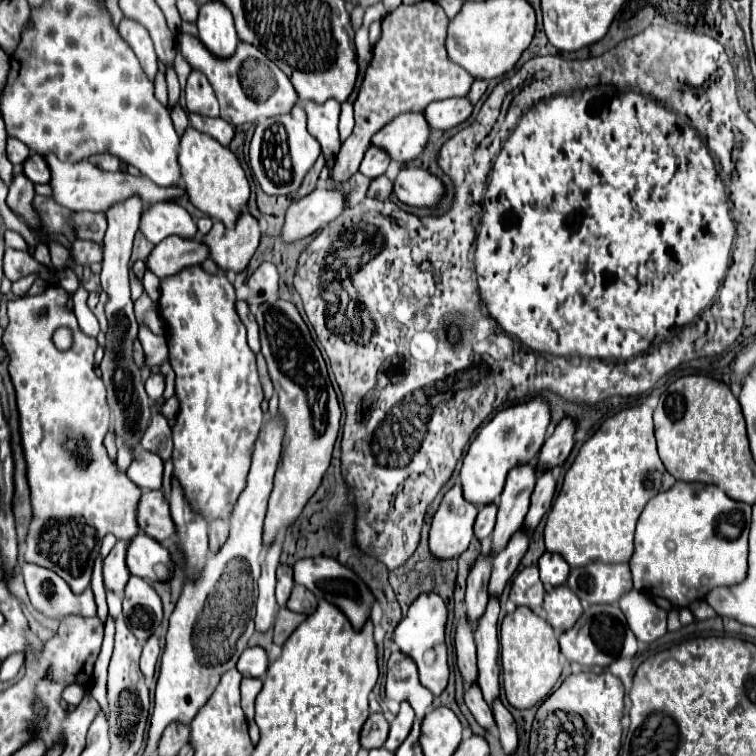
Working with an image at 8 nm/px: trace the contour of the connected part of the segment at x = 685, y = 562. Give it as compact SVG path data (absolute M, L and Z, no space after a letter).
M677 481L669 491L655 495L643 509L635 531L635 553L629 561L633 587L649 595L665 597L673 605L691 605L703 599L711 587L735 585L747 575L747 535L751 505L727 497L719 487L705 483Z

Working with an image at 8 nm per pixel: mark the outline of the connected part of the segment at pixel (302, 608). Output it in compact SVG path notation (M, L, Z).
M295 585L293 591L291 591L291 597L287 599L287 609L295 611L295 613L303 613L303 615L309 615L311 611L315 611L317 607L317 599L311 591L307 591L305 587L301 585Z

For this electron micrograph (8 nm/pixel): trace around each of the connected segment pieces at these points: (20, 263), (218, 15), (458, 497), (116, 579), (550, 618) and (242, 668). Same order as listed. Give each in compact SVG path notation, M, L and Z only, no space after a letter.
M5 249L3 271L9 281L17 281L19 277L35 272L39 273L40 278L45 282L49 282L52 278L52 273L47 267L37 263L27 251L17 251L17 249Z
M219 1L201 5L197 27L199 27L199 39L209 53L213 53L219 59L229 59L235 55L239 37L231 13Z
M455 483L443 497L429 531L429 547L441 559L459 557L473 539L473 523L479 507L465 501L463 489Z
M117 541L117 545L111 549L111 553L103 561L103 583L107 591L121 593L129 579L127 565L123 563L125 551L127 551L127 541Z
M567 585L555 587L545 595L543 609L547 611L547 623L555 629L555 633L563 633L575 625L579 615L583 613L581 601L567 591Z
M247 647L239 661L237 661L237 671L243 675L243 677L265 677L265 671L267 671L267 653L261 649L261 647Z

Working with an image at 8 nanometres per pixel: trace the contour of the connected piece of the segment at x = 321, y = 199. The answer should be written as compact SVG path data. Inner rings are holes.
M315 189L301 201L293 201L287 211L285 225L281 229L283 239L297 241L303 239L329 221L337 219L345 209L345 193L341 189Z

